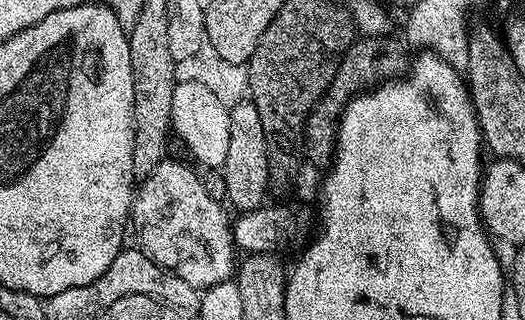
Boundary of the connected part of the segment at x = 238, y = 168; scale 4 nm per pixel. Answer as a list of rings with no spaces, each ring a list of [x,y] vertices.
[[[243,100],[229,109],[229,153],[225,156],[225,164],[221,167],[225,180],[226,201],[236,206],[236,211],[257,210],[264,205],[263,197],[269,191],[269,156],[265,144],[265,128],[261,128],[261,116],[250,100]]]

